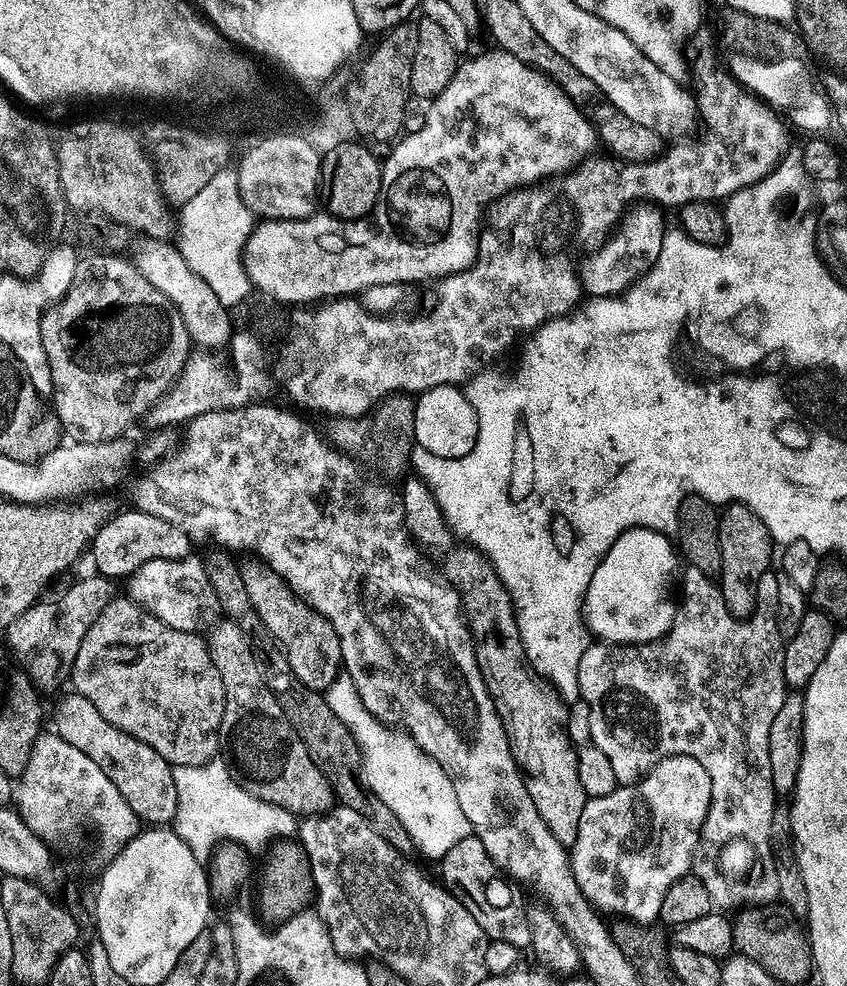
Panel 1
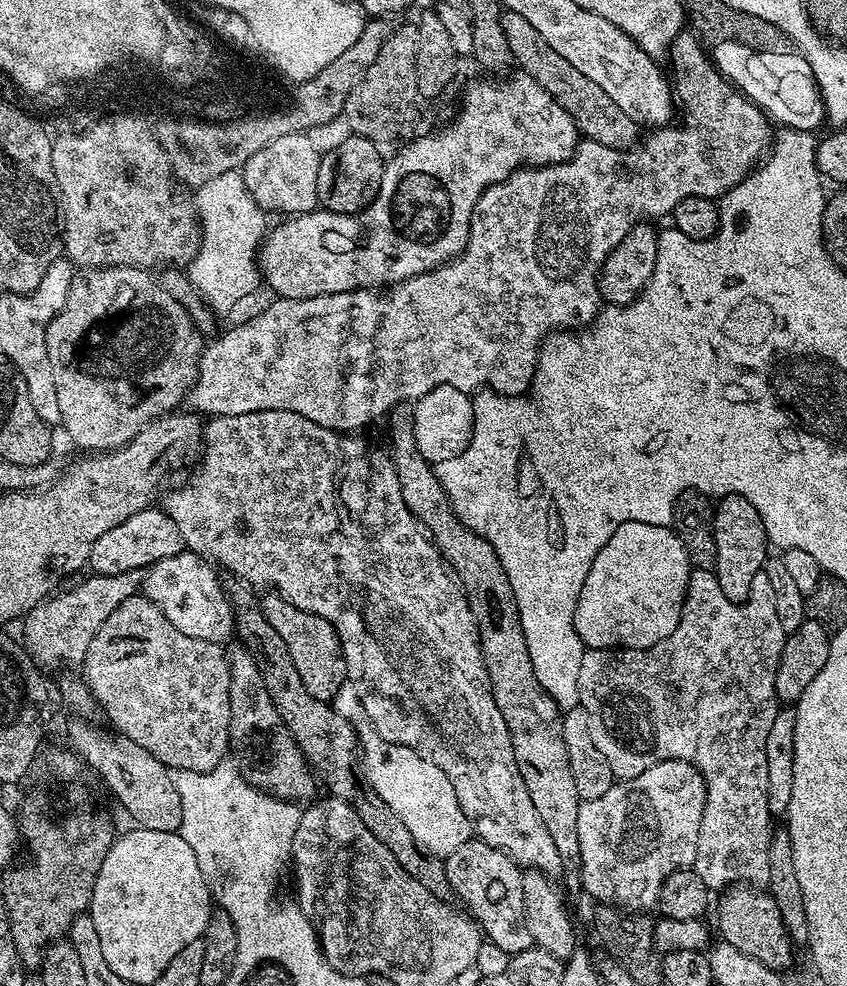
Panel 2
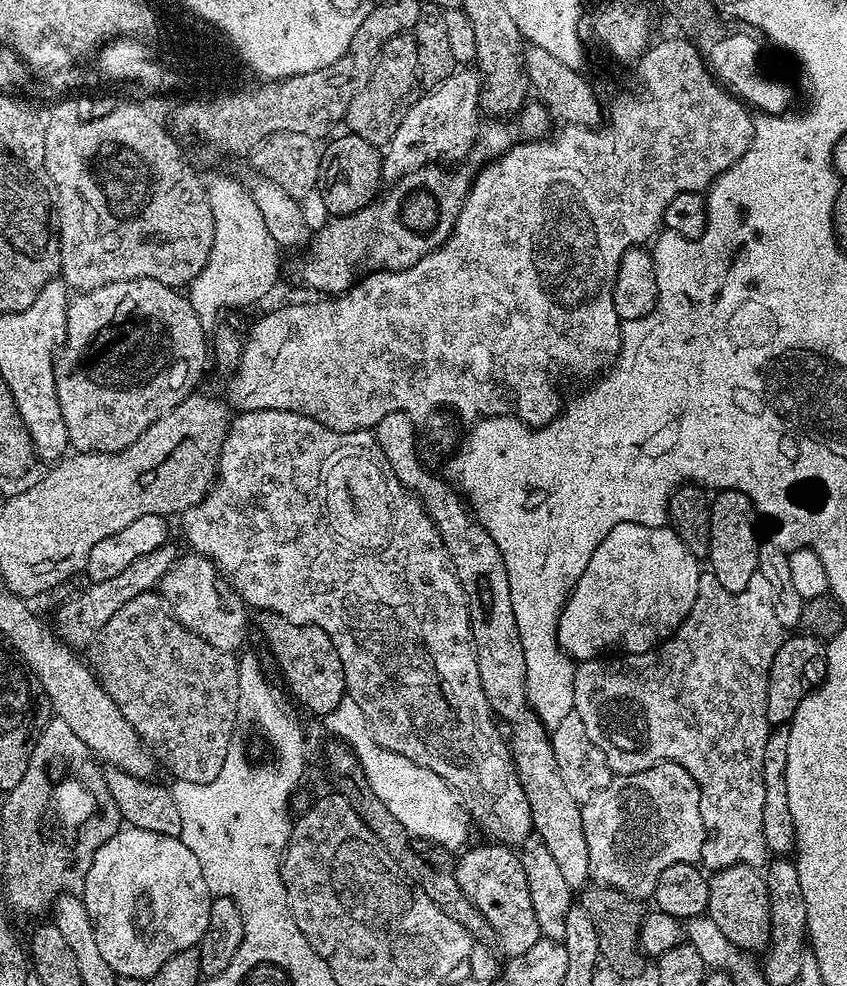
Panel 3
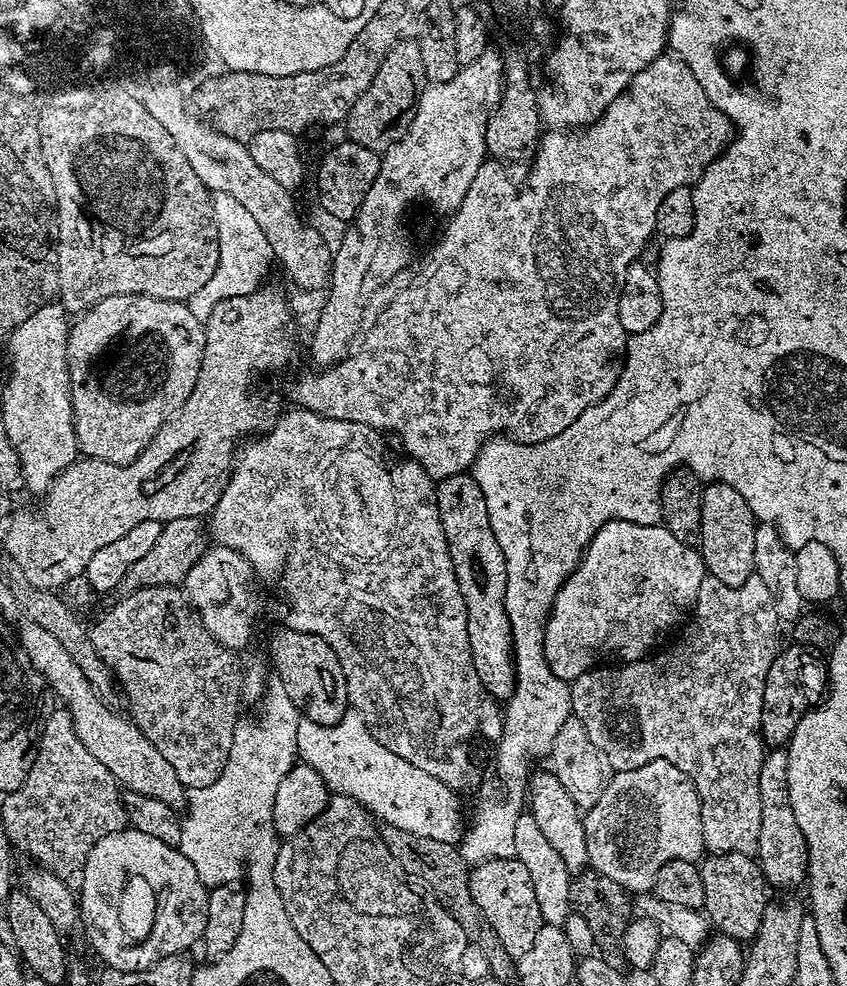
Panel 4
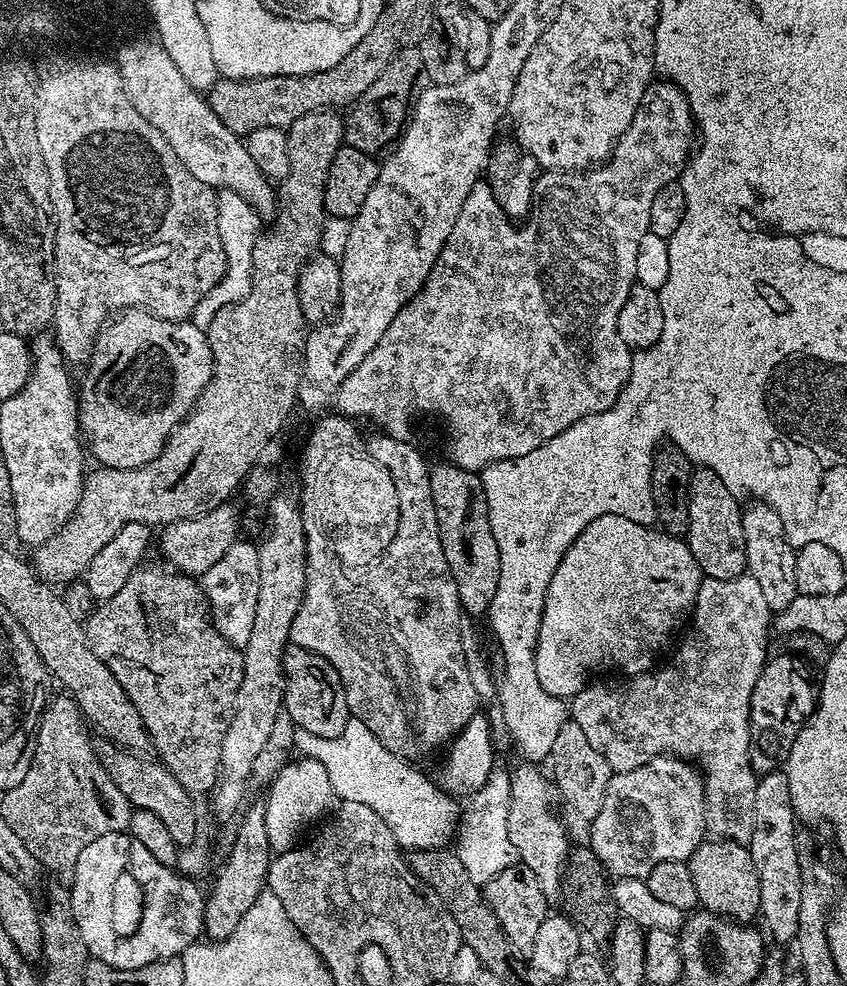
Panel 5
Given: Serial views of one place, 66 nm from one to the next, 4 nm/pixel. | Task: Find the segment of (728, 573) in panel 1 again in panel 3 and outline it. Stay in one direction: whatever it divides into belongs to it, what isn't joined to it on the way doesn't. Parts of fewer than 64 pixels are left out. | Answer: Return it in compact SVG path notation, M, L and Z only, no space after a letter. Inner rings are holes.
M725 488L715 493L710 504L710 546L706 557L710 570L731 592L741 592L750 586L750 578L759 569L759 554L762 539L756 533L757 513L752 507L750 498L738 490Z

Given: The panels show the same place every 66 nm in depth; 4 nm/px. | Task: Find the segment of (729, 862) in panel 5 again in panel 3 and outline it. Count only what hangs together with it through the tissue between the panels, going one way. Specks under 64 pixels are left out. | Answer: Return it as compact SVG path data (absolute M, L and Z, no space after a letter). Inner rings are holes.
M735 864L711 873L708 881L708 910L709 916L734 942L734 946L756 954L769 945L771 938L771 907L767 879L757 869L745 864Z

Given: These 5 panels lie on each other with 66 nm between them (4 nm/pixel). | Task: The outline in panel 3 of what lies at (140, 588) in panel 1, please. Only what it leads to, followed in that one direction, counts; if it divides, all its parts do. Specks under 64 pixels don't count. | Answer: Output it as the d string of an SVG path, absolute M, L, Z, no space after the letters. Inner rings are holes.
M195 554L187 555L181 555L176 565L160 579L160 595L174 609L182 626L208 640L210 646L218 646L218 650L230 653L235 653L236 648L243 649L244 639L248 636L248 605L221 576L214 561Z

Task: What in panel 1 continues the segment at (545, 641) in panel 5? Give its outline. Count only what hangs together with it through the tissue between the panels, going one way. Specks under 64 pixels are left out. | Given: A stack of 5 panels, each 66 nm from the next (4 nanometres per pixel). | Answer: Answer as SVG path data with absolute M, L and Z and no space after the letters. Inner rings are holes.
M632 528L610 546L584 595L585 623L593 637L610 644L648 644L667 634L677 610L668 597L668 587L678 557L673 541L668 540L663 532Z

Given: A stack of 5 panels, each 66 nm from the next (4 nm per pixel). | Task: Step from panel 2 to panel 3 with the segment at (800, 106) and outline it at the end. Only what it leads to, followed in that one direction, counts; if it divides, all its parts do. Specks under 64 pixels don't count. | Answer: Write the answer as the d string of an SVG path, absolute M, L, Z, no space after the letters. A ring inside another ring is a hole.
M744 32L725 33L718 42L707 47L706 62L709 69L730 94L749 107L756 107L759 113L765 115L785 115L793 107L792 90L786 83L762 73L759 39L751 38L751 33Z

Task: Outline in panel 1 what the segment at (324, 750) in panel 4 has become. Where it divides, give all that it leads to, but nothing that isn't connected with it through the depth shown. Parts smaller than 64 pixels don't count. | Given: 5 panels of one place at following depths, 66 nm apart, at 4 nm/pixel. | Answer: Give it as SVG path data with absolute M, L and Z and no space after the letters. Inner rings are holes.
M337 675L326 690L326 699L330 710L342 718L346 730L350 730L350 734L354 734L354 742L358 742L366 786L374 790L374 794L378 794L390 810L394 810L398 822L406 826L406 834L410 834L412 847L417 853L420 851L436 862L446 854L446 850L450 850L450 846L473 835L472 823L466 814L462 814L462 806L458 806L458 794L454 794L452 779L446 770L442 770L430 754L423 752L408 732L389 726L368 710L351 677Z

